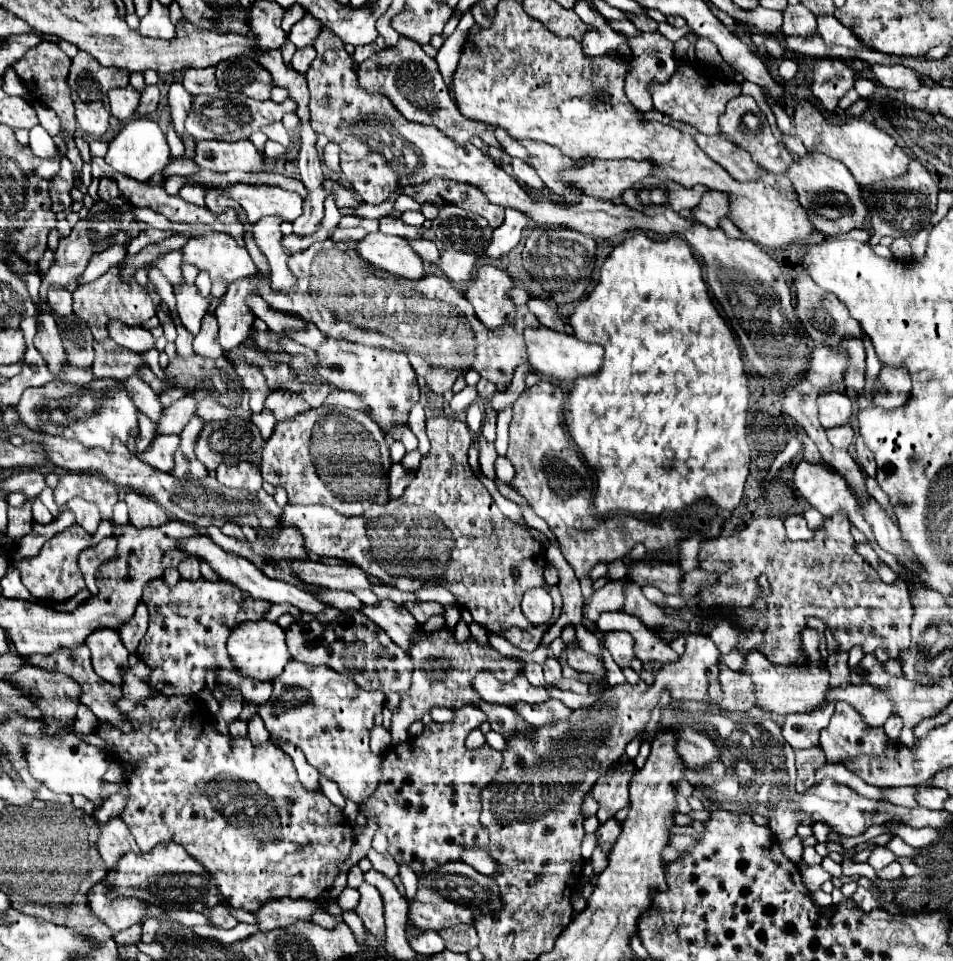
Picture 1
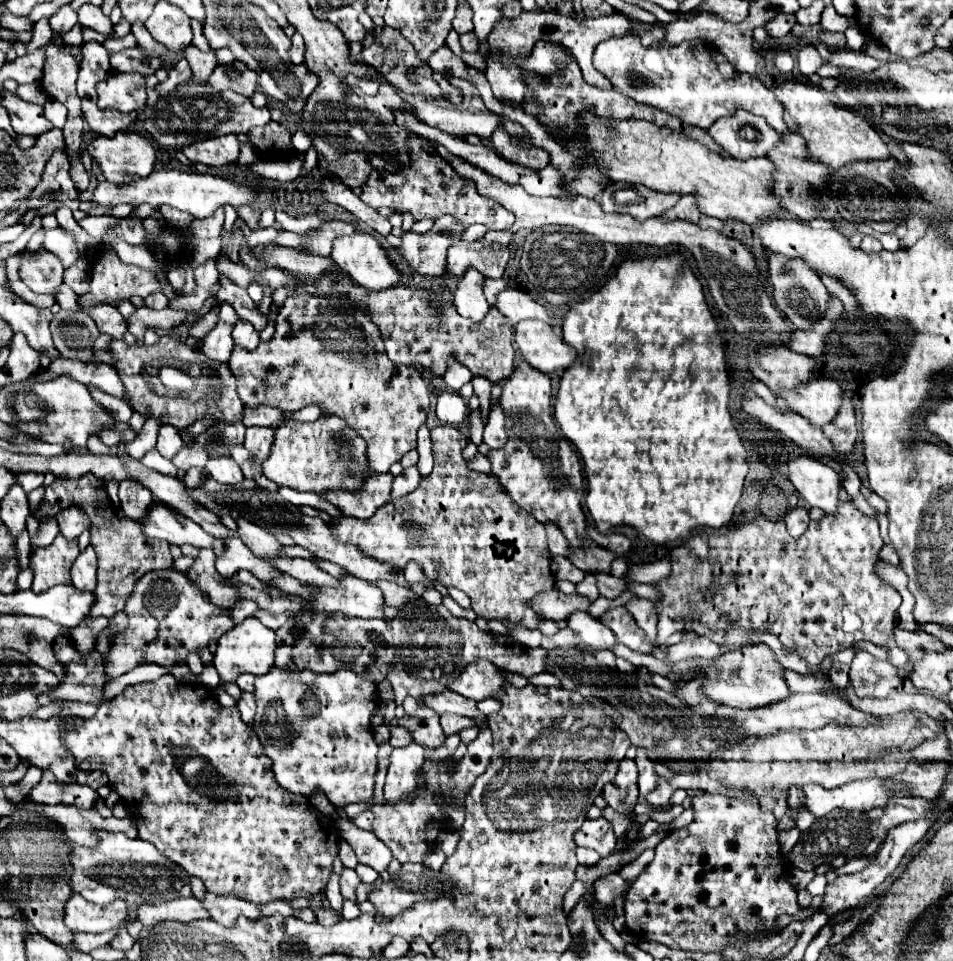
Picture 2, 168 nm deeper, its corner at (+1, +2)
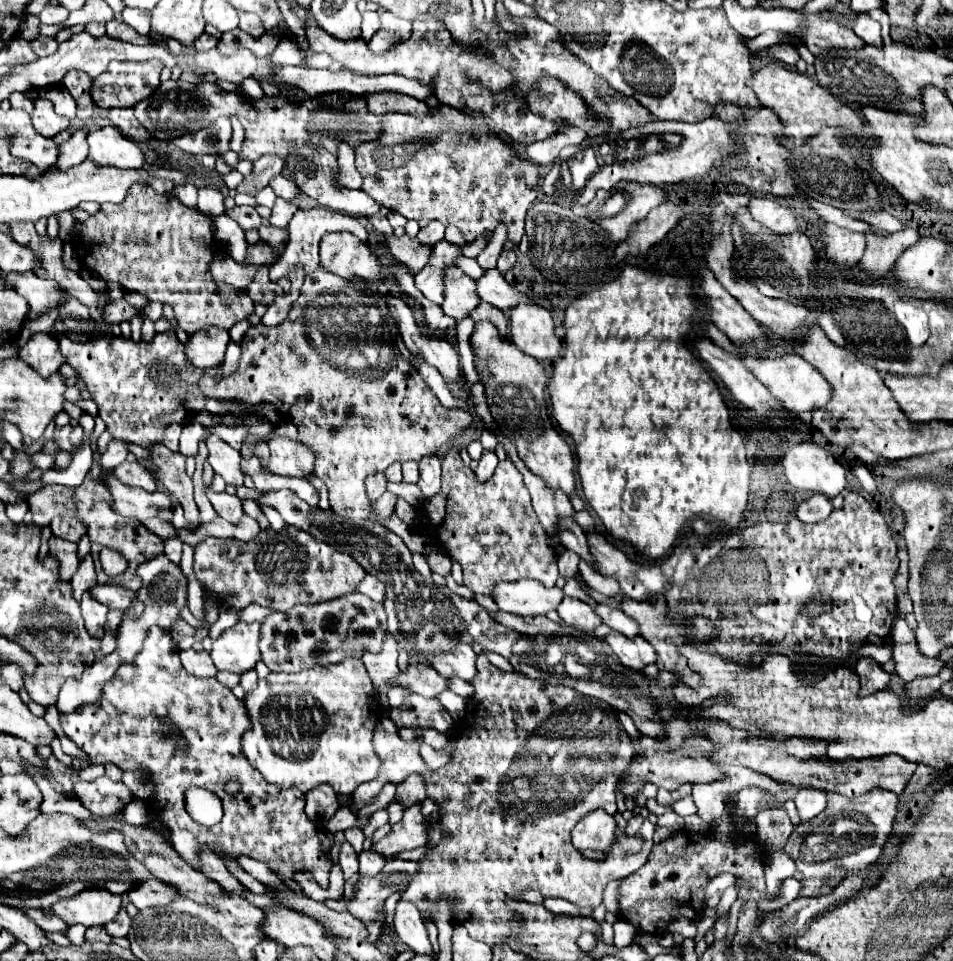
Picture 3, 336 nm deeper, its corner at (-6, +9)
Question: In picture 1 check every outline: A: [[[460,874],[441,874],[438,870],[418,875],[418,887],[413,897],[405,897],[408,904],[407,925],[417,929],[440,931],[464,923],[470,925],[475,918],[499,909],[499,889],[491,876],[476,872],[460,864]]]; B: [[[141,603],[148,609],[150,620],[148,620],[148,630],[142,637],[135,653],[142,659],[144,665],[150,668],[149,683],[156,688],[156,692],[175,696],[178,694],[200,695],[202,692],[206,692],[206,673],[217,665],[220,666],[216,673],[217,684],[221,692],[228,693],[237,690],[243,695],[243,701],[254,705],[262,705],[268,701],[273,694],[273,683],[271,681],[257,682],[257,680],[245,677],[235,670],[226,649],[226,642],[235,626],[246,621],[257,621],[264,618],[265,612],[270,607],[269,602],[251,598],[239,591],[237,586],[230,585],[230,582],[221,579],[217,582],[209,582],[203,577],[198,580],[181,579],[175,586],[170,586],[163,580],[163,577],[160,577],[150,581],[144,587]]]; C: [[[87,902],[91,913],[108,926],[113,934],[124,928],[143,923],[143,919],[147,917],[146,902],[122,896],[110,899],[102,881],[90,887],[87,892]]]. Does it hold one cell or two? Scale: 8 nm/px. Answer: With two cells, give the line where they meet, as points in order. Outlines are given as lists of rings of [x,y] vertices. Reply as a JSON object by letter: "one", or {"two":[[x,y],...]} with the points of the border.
{"A":"one","B":"one","C":"one"}

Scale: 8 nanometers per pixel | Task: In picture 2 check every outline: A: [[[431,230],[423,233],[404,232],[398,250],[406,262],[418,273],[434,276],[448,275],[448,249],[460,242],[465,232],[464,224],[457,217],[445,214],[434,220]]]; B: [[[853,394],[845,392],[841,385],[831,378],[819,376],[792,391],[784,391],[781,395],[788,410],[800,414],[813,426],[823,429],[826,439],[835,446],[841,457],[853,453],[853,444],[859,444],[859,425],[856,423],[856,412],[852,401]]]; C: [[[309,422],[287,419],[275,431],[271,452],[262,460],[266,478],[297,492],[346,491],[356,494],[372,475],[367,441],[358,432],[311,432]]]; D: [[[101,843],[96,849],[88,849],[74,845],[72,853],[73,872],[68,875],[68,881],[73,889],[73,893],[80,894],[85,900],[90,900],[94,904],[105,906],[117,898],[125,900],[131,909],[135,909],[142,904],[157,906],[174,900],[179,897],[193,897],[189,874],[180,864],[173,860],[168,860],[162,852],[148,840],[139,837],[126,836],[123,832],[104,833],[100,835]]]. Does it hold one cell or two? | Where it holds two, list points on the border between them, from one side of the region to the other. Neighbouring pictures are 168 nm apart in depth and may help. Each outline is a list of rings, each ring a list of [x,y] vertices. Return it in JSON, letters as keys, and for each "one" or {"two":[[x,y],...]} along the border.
{"A":"one","B":{"two":[[845,392],[842,395],[842,403],[836,415],[822,428]]},"C":"one","D":"one"}

